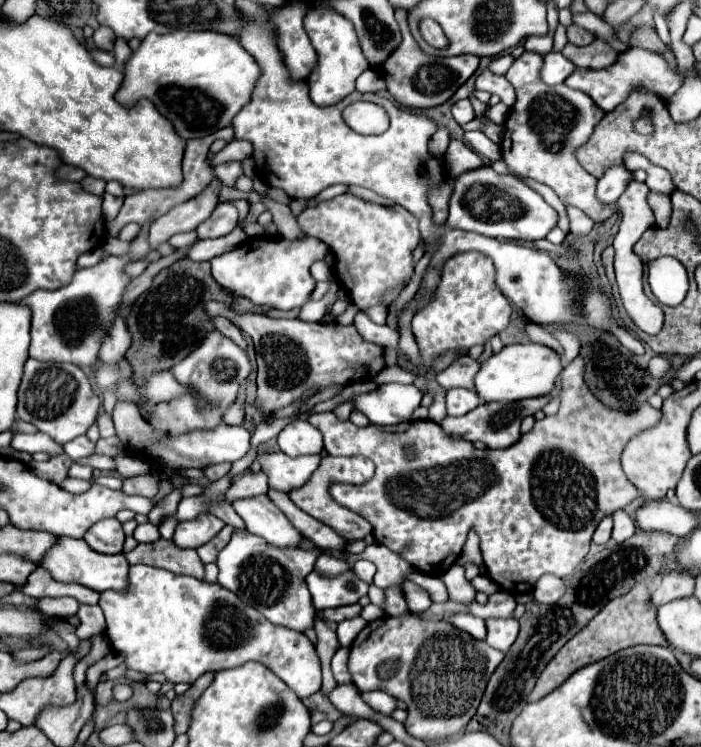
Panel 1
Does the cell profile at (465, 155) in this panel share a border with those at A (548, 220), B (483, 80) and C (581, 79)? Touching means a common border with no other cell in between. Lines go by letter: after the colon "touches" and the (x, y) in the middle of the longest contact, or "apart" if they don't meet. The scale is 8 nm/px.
A: touches (469, 170)
B: apart
C: apart

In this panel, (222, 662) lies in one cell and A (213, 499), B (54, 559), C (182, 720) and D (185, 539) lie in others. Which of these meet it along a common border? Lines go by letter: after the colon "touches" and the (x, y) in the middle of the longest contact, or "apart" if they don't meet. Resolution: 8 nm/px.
A: touches (256, 609)
B: touches (127, 585)
C: touches (202, 674)
D: apart

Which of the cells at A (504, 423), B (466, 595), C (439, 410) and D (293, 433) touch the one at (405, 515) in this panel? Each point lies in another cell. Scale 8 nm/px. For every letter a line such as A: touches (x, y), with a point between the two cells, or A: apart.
A: touches (454, 436)
B: touches (449, 569)
C: touches (433, 421)
D: touches (319, 432)

